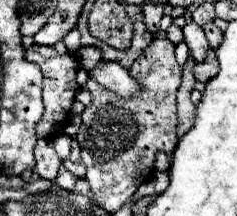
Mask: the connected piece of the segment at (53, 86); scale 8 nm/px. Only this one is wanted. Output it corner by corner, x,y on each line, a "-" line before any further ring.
33,45
25,51
25,59
33,61
41,67
43,71
43,103
45,103
45,113
41,117
41,121
37,123
37,137
39,139
49,139
55,133
59,133
65,125
65,121
71,115
71,105
75,101
75,93
77,93
77,81
75,81
75,73
77,73
77,59
71,51
67,51
65,55
59,55
55,51
54,46

